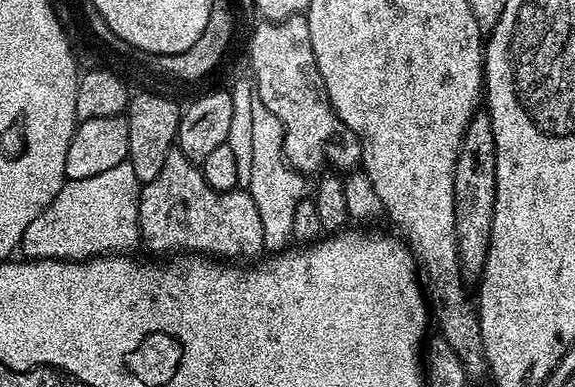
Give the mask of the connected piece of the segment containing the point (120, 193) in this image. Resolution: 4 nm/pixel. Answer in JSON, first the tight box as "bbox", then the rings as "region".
{"bbox":[21,161,141,260],"region":[[[127,161],[91,178],[67,179],[50,206],[26,226],[21,240],[21,255],[33,260],[86,260],[94,256],[119,255],[131,251],[140,240],[138,206],[141,187],[140,179]]]}

